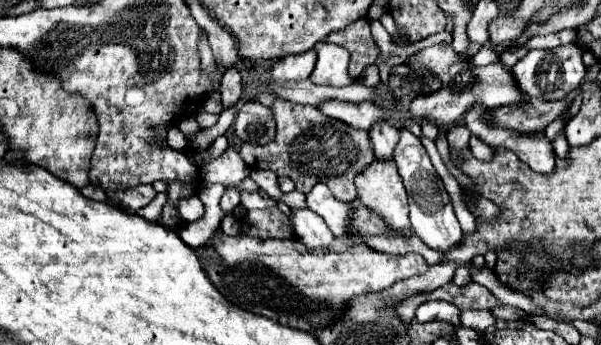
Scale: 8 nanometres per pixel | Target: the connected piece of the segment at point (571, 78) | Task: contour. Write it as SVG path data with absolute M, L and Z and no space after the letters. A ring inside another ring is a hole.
M577 43L555 49L533 49L513 67L513 73L517 73L517 81L521 81L521 89L525 89L529 97L563 99L571 91L575 91L585 77L585 65L581 53L583 49Z

